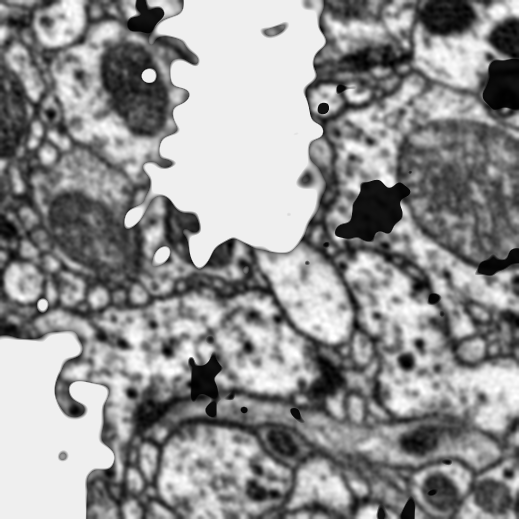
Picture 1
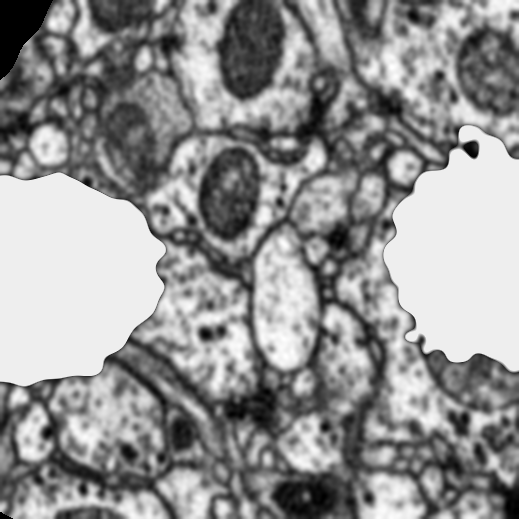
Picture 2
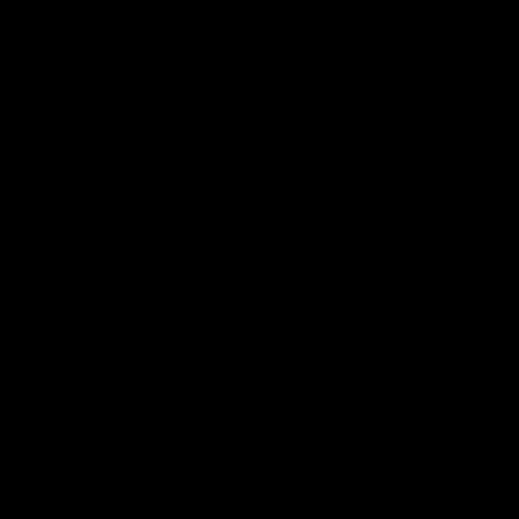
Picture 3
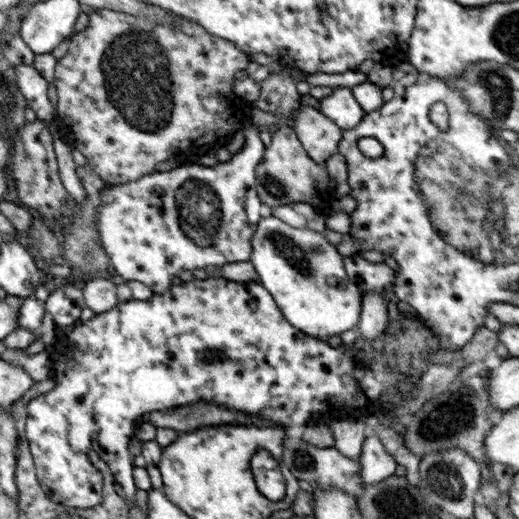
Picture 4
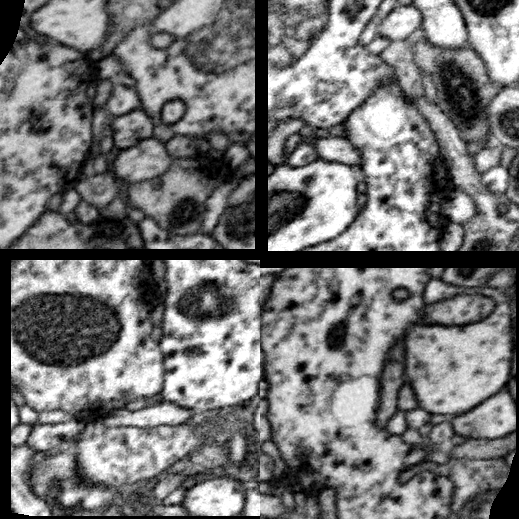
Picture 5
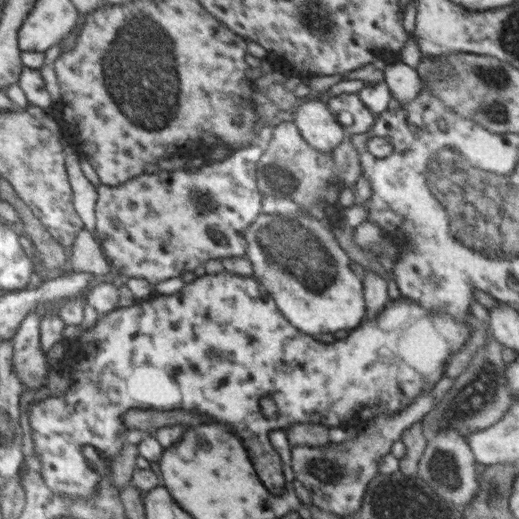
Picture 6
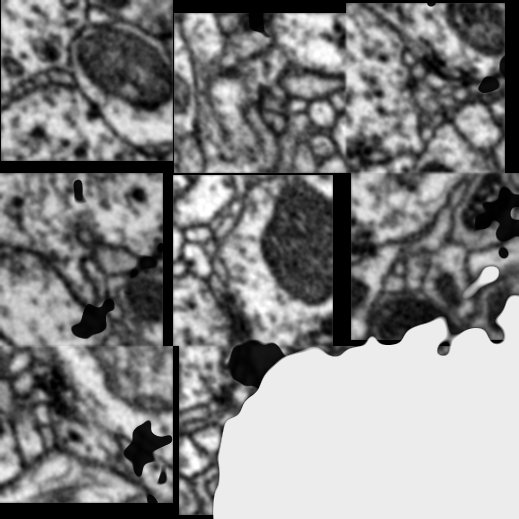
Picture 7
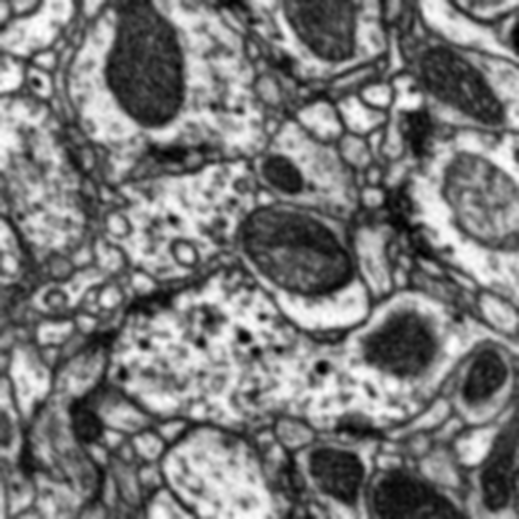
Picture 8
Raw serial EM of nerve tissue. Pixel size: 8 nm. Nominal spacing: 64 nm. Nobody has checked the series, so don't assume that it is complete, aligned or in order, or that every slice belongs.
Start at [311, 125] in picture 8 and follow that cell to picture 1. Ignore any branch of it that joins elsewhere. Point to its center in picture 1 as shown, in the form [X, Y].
[317, 154]

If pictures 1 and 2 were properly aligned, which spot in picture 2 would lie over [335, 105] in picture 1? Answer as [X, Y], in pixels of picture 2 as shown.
[407, 172]

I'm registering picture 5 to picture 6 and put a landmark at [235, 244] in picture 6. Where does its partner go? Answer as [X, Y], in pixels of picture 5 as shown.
[249, 276]

